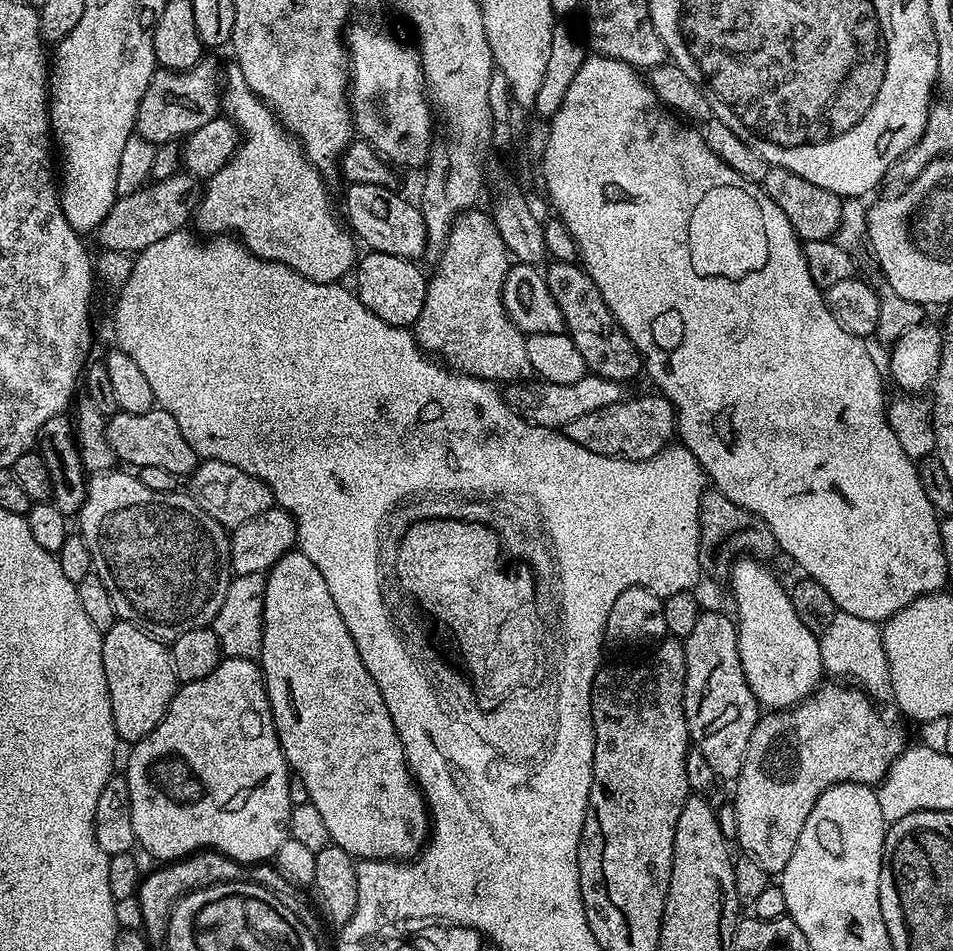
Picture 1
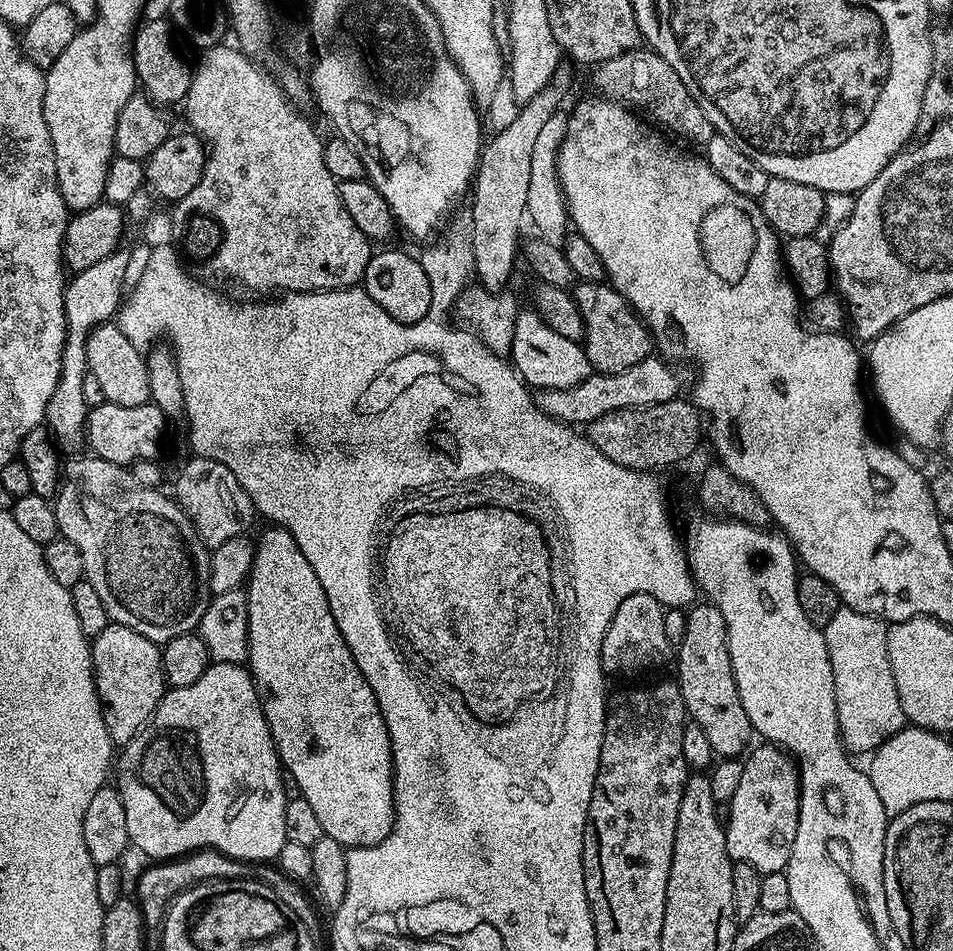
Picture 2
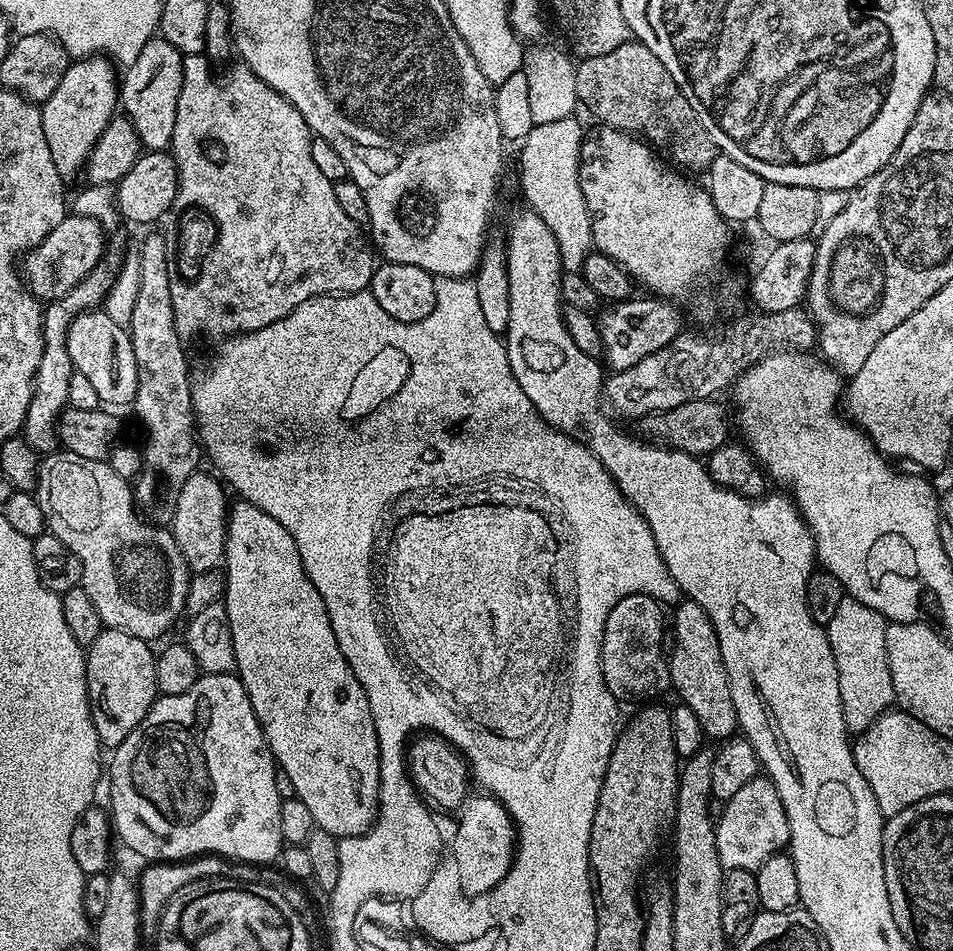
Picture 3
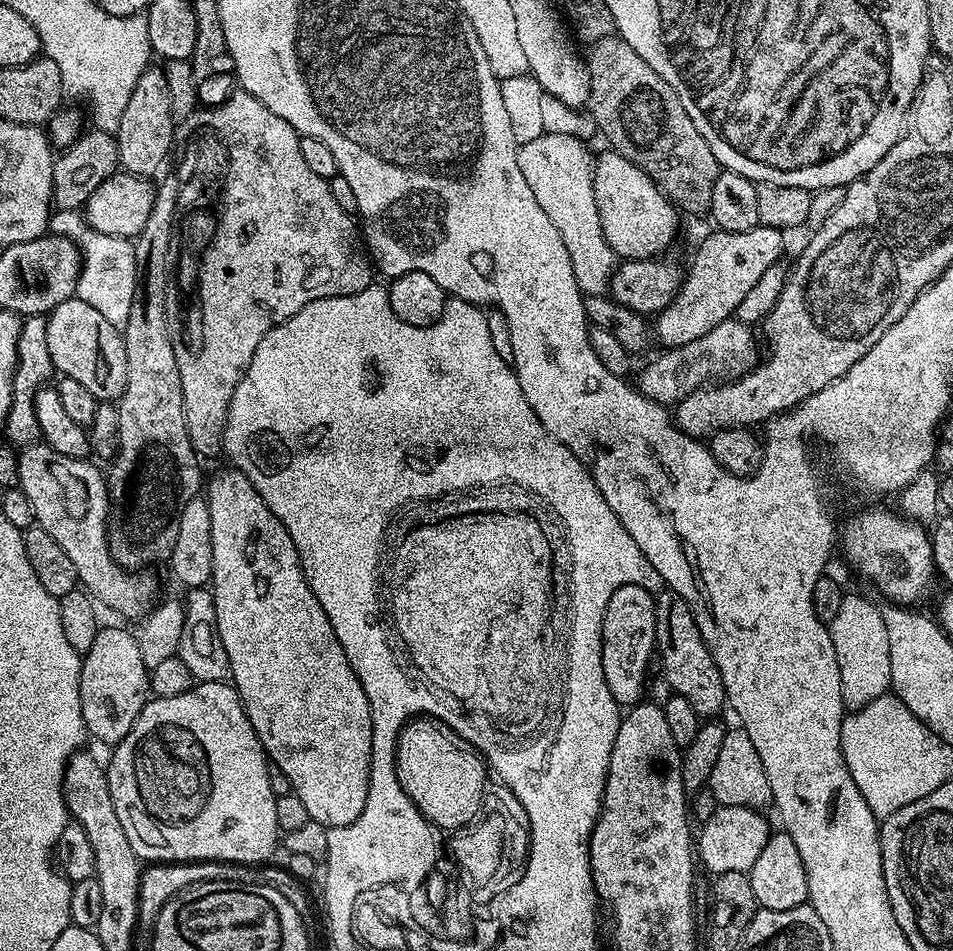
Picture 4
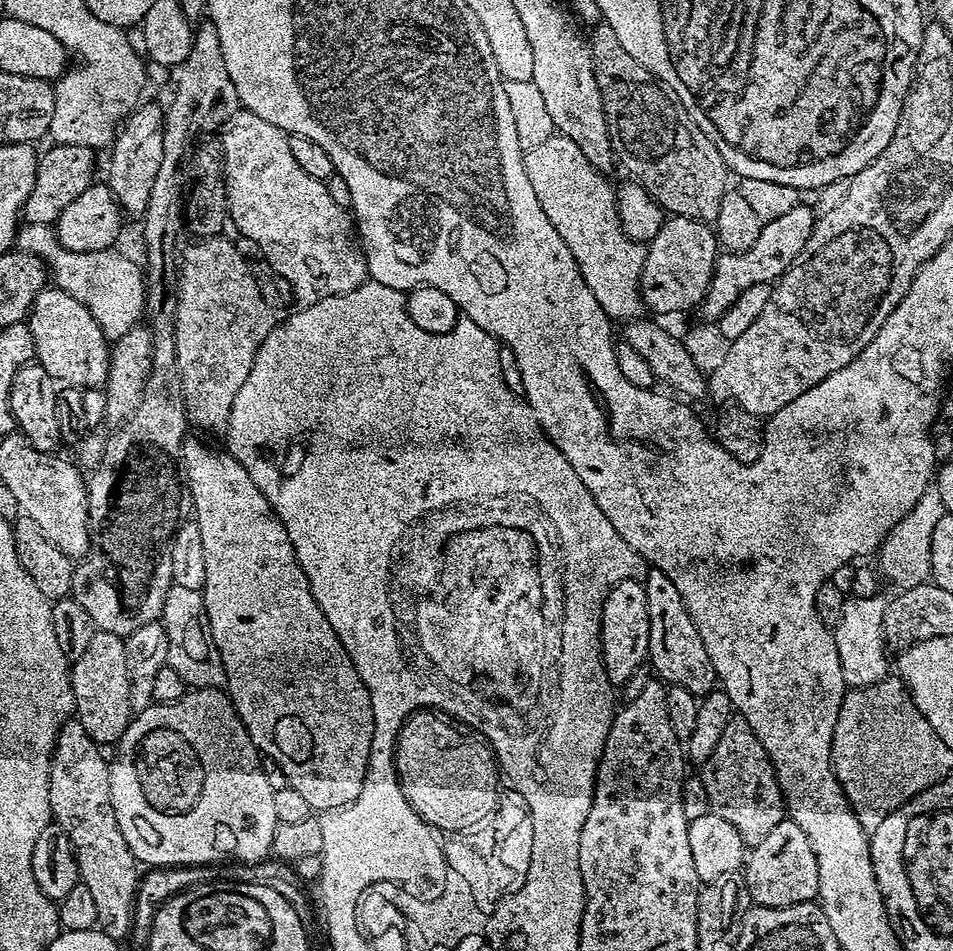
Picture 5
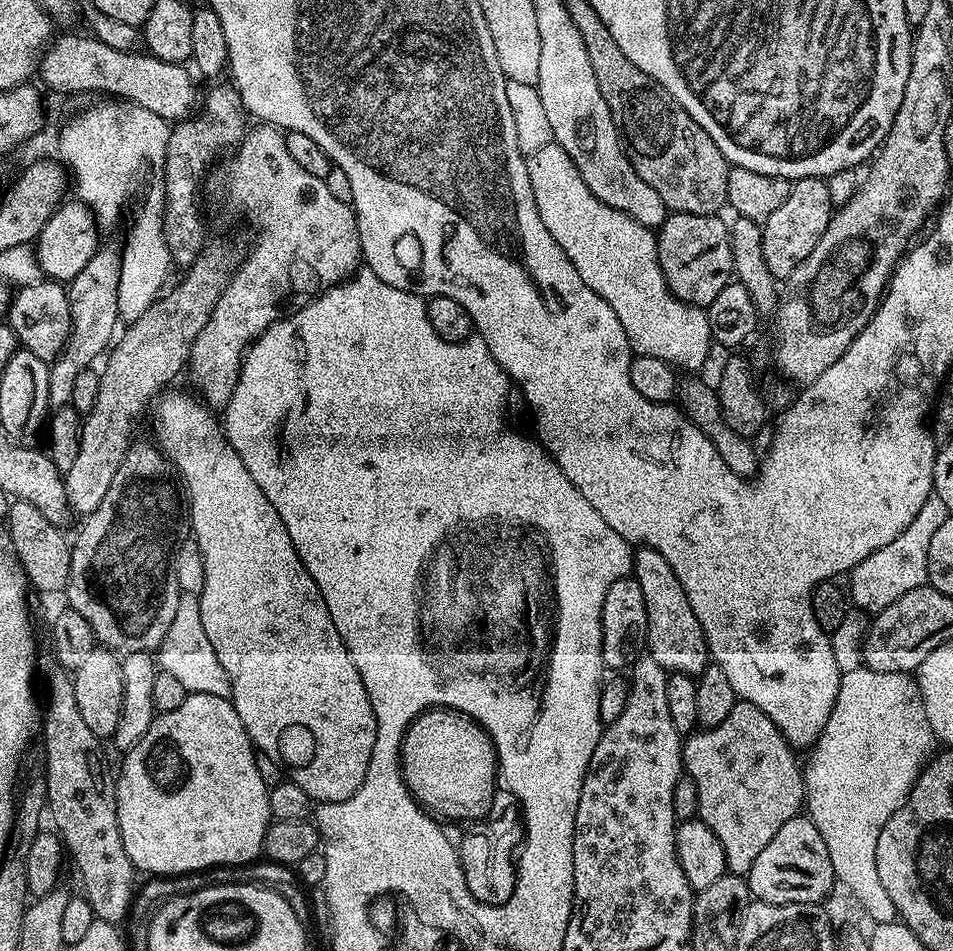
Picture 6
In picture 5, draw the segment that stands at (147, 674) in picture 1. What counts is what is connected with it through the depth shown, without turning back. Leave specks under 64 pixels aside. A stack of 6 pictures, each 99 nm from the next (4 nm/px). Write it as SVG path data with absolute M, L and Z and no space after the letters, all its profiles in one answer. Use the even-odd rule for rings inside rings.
M96 631L86 651L71 661L70 675L76 703L75 719L80 721L82 730L90 734L94 743L114 746L122 738L134 715L130 702L130 670L124 637Z

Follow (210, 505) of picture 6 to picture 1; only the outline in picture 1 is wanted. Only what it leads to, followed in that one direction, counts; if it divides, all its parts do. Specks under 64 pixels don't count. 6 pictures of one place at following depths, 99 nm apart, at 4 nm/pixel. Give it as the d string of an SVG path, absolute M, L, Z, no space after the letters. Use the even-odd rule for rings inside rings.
M298 550L288 552L266 573L264 629L258 663L260 671L264 674L264 688L268 692L268 701L272 707L272 721L276 727L278 742L282 746L284 757L288 759L288 767L293 773L300 775L305 782L311 803L322 813L322 818L326 821L326 830L330 830L332 843L360 860L408 862L419 856L430 835L428 805L424 803L424 795L420 793L420 788L412 778L404 747L390 718L390 710L386 710L386 702L382 698L382 690L378 690L378 682L374 682L374 678L370 678L370 670L362 666L362 654L358 654L358 646L354 646L354 638L350 638L350 630L346 630L346 622L342 622L342 614L338 614L338 606L334 606L334 598L330 598L330 590L326 587L322 574L318 574L318 566L314 566L314 562L310 562L310 558L306 558L306 554Z

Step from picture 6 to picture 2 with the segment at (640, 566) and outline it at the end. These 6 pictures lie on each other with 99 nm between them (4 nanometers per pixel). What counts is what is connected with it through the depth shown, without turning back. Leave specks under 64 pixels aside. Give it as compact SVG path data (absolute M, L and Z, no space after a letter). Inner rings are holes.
M693 603L687 609L686 634L678 641L680 653L676 656L675 675L687 715L691 723L700 727L702 734L706 734L713 753L720 758L736 758L749 747L750 725L746 710L742 710L742 698L738 698L738 686L734 682L728 649L728 627L713 604L700 603Z

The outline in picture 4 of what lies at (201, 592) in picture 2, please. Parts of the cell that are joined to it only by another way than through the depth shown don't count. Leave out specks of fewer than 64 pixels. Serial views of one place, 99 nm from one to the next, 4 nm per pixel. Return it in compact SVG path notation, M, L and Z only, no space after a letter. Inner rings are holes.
M43 442L30 444L18 456L18 487L30 502L35 523L46 530L46 534L66 550L66 558L74 562L76 579L83 591L97 605L105 604L110 611L139 622L158 603L156 580L151 571L121 568L112 559L108 549L108 481L105 473L99 472L90 461L58 454L58 450Z

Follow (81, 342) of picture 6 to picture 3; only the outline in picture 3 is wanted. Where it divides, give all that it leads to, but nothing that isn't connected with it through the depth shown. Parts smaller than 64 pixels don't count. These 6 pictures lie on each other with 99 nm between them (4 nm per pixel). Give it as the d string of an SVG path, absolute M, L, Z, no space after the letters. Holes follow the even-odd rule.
M153 38L139 51L138 58L123 69L118 84L118 100L123 115L134 126L141 145L147 151L167 149L174 134L174 117L178 115L178 94L182 94L182 66L185 55L163 38Z

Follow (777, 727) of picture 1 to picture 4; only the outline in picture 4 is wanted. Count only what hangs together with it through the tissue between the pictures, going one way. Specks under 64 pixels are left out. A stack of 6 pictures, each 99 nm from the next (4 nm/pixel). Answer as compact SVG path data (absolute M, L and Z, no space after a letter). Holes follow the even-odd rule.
M720 806L709 821L701 823L698 828L698 839L694 848L698 853L699 863L713 877L727 872L746 872L758 862L762 846L766 846L770 835L768 820L763 811L746 806Z

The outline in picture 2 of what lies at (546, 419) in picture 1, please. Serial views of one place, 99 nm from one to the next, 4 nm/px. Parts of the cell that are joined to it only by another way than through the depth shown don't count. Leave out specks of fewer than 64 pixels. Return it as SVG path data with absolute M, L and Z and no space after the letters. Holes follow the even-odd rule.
M653 354L642 362L622 370L618 374L596 372L572 388L537 388L534 399L538 410L563 424L587 426L594 418L614 410L630 410L642 406L658 406L658 402L670 402L681 395L680 376L669 361Z

